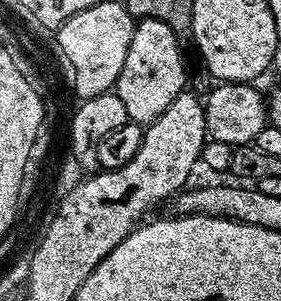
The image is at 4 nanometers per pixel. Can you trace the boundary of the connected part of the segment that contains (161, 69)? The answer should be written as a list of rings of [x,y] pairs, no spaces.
[[[143,18],[134,27],[132,44],[128,44],[128,56],[124,56],[124,68],[120,72],[116,83],[116,92],[120,100],[124,100],[127,119],[139,124],[149,124],[158,119],[159,116],[176,100],[176,96],[187,89],[186,66],[182,63],[182,50],[178,47],[179,35],[155,18]]]

